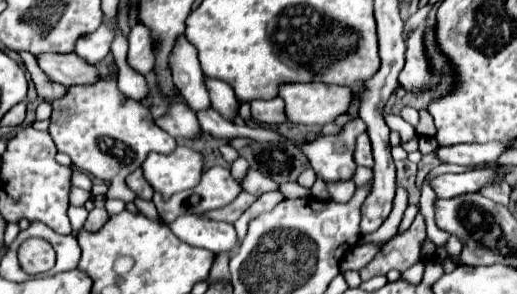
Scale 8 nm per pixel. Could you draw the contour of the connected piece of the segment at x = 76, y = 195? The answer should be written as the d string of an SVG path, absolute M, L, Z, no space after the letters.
M71 187L69 193L69 203L74 206L84 206L91 198L91 193L78 187Z

